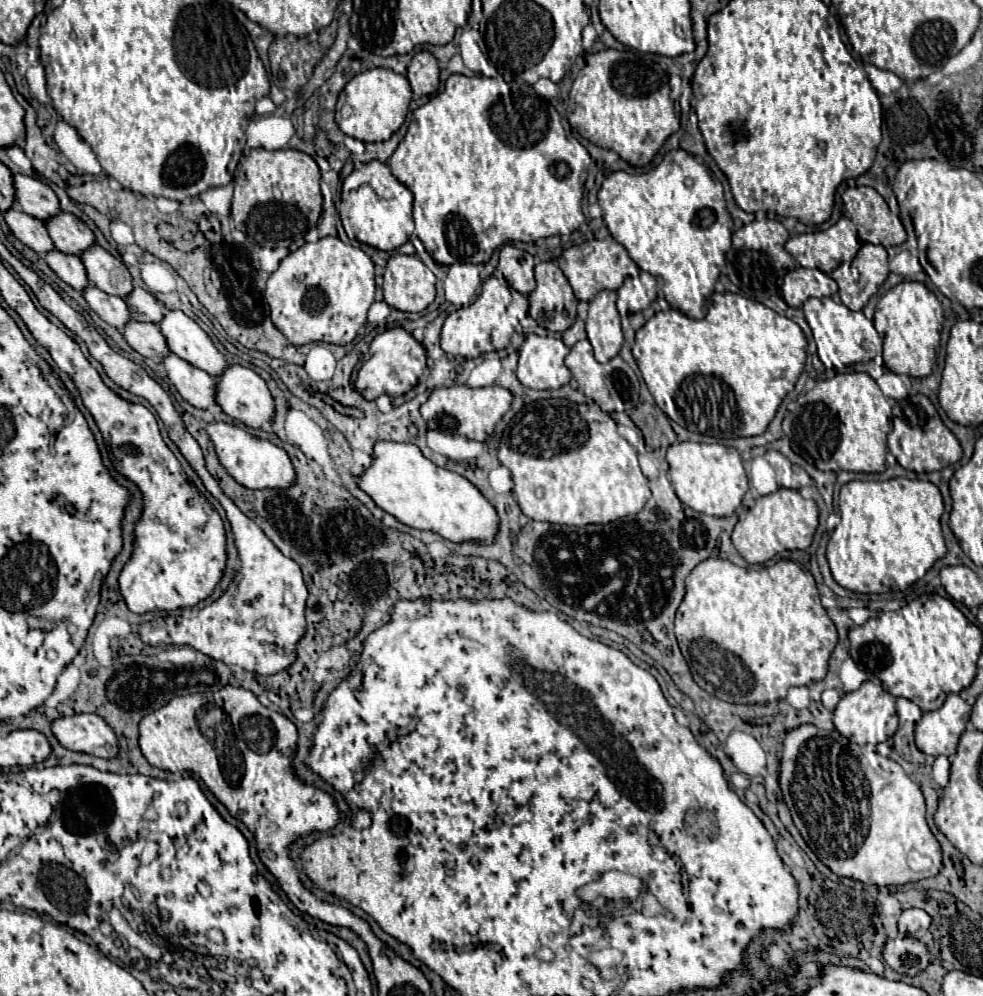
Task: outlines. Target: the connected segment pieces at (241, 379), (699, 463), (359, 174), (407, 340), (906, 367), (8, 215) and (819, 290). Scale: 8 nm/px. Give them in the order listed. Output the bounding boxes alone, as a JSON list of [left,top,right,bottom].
[[213,363,275,429],[667,441,747,517],[339,161,413,251],[355,327,425,401],[873,281,944,377],[3,207,55,255],[781,269,838,309]]

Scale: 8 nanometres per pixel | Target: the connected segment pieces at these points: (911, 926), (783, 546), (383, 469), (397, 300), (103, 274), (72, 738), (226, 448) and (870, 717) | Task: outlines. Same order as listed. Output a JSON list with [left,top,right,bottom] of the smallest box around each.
[[899,909,931,935],[731,489,819,563],[357,441,497,543],[383,255,435,311],[81,243,133,297],[51,713,117,759],[205,421,295,489],[833,681,897,745]]

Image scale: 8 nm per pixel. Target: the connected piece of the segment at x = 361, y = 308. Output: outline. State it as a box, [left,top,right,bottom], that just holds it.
[265,237,375,347]

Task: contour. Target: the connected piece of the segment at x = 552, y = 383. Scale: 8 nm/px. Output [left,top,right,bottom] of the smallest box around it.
[517,335,571,389]

